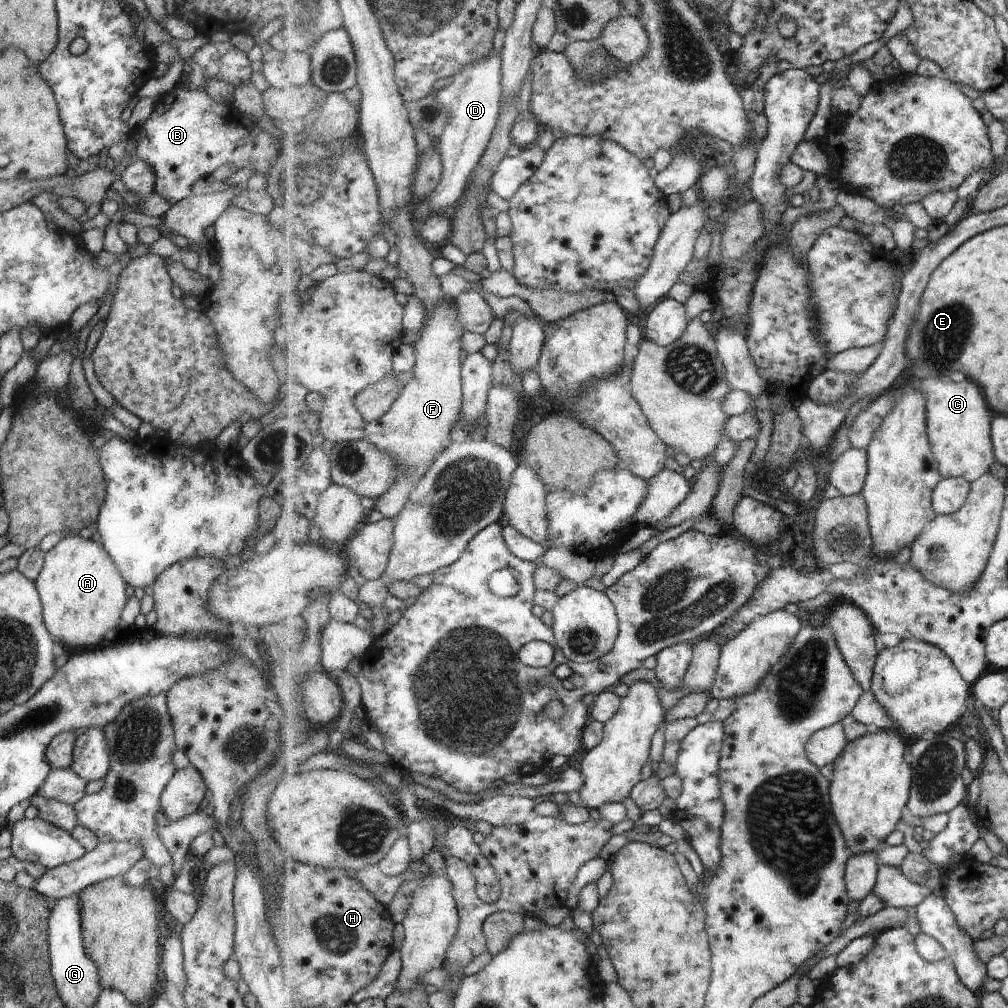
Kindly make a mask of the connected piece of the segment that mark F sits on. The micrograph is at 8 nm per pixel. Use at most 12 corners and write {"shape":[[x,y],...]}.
{"shape":[[455,300],[412,343],[413,378],[365,440],[395,461],[392,519],[452,443],[464,399]]}

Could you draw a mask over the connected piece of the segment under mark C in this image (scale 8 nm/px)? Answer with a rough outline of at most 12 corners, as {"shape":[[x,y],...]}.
{"shape":[[939,378],[926,395],[942,478],[989,473],[991,412],[981,388]]}

